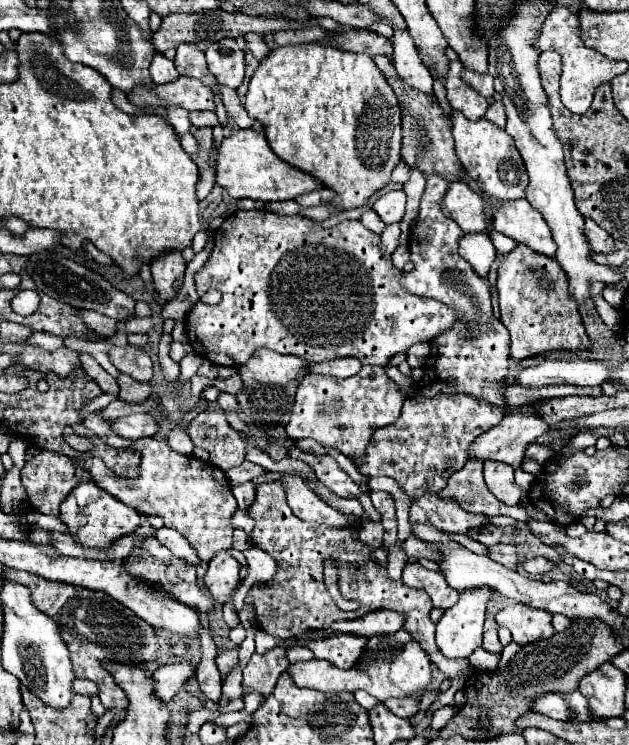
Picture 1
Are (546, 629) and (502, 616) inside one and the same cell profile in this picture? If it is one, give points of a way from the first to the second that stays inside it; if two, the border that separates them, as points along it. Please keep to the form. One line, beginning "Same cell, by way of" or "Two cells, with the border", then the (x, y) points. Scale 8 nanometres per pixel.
Same cell, by way of (532, 626)

